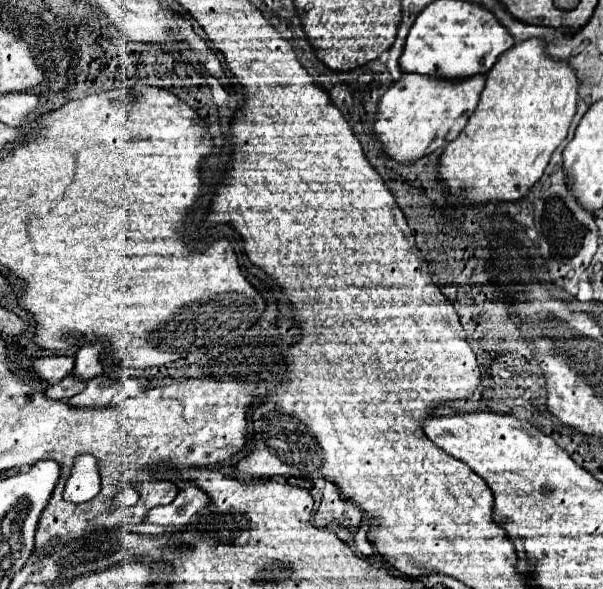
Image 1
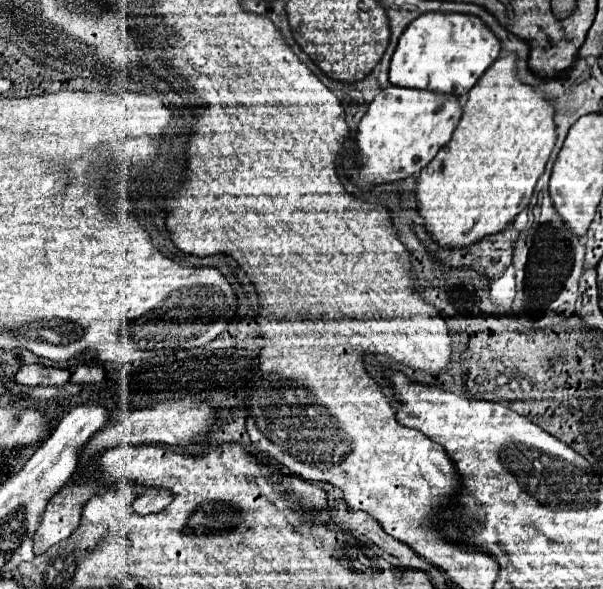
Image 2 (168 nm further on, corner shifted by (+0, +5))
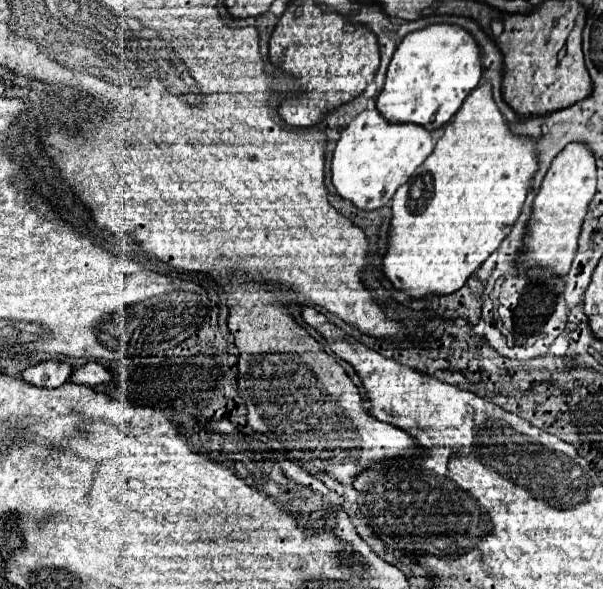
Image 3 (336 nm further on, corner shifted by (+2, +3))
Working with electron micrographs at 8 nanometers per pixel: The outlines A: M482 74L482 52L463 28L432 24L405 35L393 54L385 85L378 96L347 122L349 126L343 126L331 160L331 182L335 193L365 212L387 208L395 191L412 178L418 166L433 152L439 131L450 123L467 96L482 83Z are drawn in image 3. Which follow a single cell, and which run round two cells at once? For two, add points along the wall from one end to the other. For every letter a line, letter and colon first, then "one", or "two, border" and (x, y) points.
A: two, border (372, 103), (387, 122), (417, 123), (426, 129), (438, 131)

